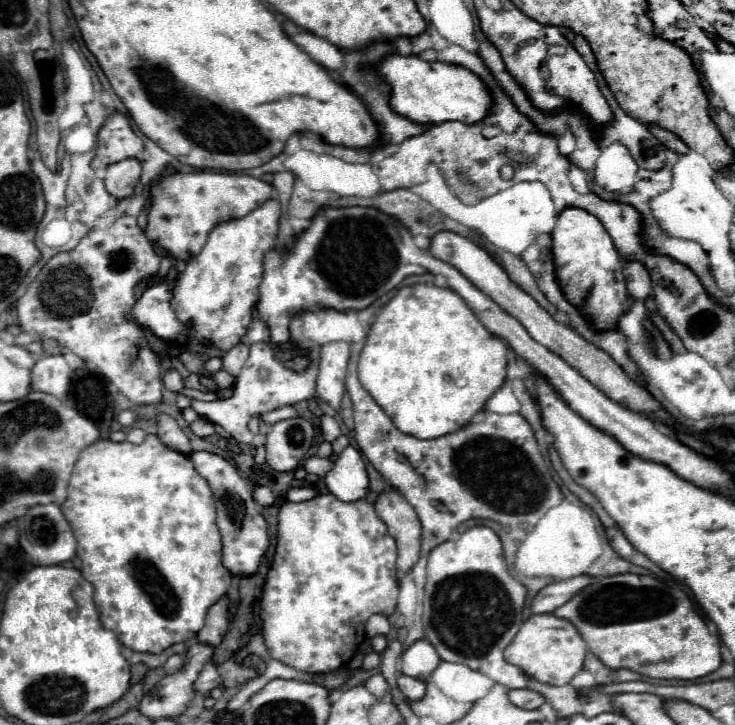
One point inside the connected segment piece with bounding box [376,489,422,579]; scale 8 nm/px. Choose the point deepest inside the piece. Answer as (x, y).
(403, 523)

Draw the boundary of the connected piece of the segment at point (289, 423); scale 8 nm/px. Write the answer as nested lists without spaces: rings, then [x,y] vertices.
[[[286,419],[272,425],[266,435],[266,463],[274,471],[292,471],[300,465],[312,445],[314,429],[302,419]]]

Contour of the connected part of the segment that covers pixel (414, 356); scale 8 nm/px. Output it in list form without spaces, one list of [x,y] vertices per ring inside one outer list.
[[[436,285],[402,287],[396,297],[376,317],[368,341],[360,353],[358,377],[372,399],[396,421],[402,433],[418,439],[436,439],[468,425],[486,401],[506,381],[506,343],[492,335],[468,309],[464,299],[448,289]]]

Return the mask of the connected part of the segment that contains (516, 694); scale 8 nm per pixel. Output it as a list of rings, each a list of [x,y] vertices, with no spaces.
[[[512,689],[508,693],[508,697],[514,705],[518,705],[522,709],[540,709],[546,703],[544,695],[538,691],[532,691],[532,689]]]

